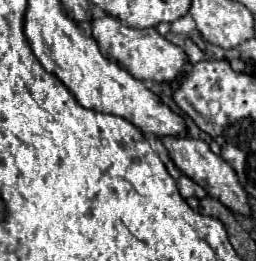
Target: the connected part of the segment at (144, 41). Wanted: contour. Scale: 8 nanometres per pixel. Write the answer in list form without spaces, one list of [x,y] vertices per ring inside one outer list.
[[[106,16],[92,20],[92,36],[96,38],[102,54],[114,62],[118,62],[122,68],[126,68],[134,78],[138,80],[154,80],[154,82],[174,82],[184,72],[186,64],[186,52],[180,46],[174,46],[164,36],[156,32],[156,28],[128,28],[118,18]]]

